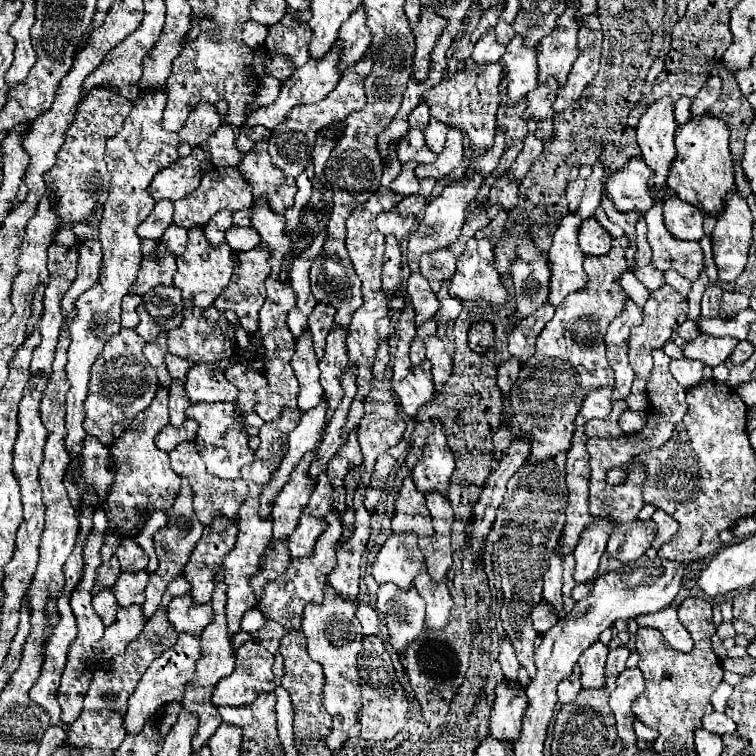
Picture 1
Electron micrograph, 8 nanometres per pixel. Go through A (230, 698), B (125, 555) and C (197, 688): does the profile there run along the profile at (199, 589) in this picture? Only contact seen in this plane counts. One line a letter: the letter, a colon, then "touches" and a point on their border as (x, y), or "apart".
A: apart
B: apart
C: touches (212, 593)

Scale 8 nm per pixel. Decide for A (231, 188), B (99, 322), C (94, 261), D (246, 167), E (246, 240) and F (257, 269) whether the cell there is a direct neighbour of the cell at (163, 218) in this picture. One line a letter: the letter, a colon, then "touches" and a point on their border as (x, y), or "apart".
A: touches (173, 211)
B: touches (143, 220)
C: apart
D: apart
E: apart
F: apart

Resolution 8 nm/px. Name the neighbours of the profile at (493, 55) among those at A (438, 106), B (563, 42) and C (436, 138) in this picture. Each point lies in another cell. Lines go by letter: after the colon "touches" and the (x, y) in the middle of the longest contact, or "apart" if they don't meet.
A: touches (482, 64)
B: apart
C: apart

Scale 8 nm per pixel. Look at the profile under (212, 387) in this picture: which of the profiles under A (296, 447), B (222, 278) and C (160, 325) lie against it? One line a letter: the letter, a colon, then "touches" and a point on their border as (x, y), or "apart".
A: apart
B: apart
C: apart

